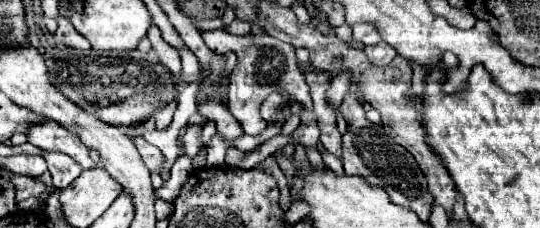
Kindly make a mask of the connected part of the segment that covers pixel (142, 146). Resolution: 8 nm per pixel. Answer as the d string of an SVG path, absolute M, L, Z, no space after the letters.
M135 135L133 137L133 143L145 163L145 167L151 171L151 173L161 173L163 169L163 163L165 163L165 157L161 155L161 151L157 147L151 147L141 135Z

